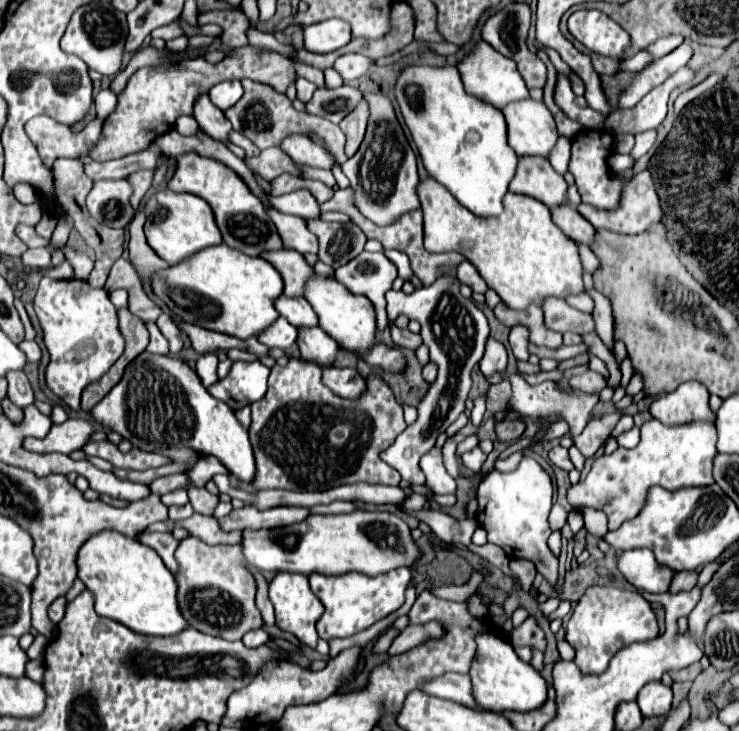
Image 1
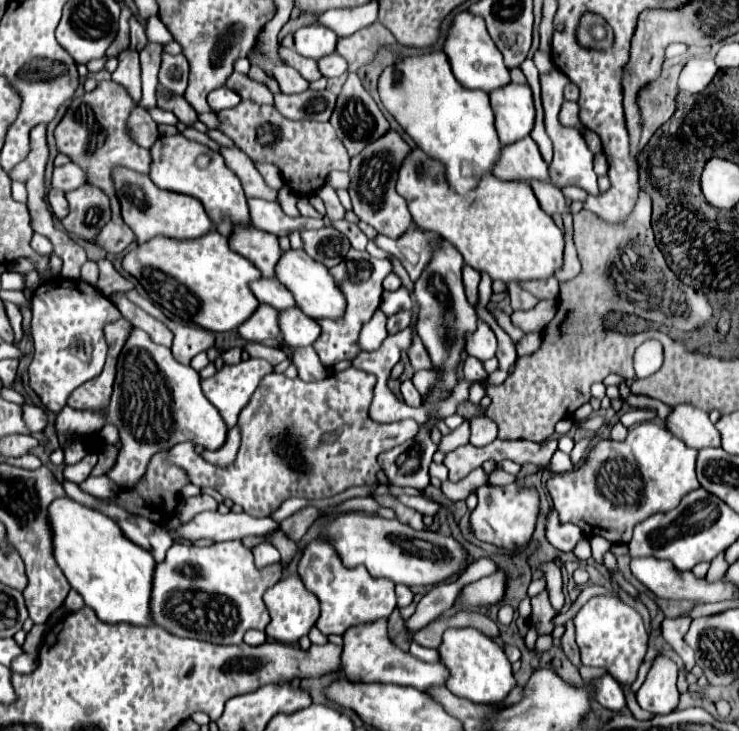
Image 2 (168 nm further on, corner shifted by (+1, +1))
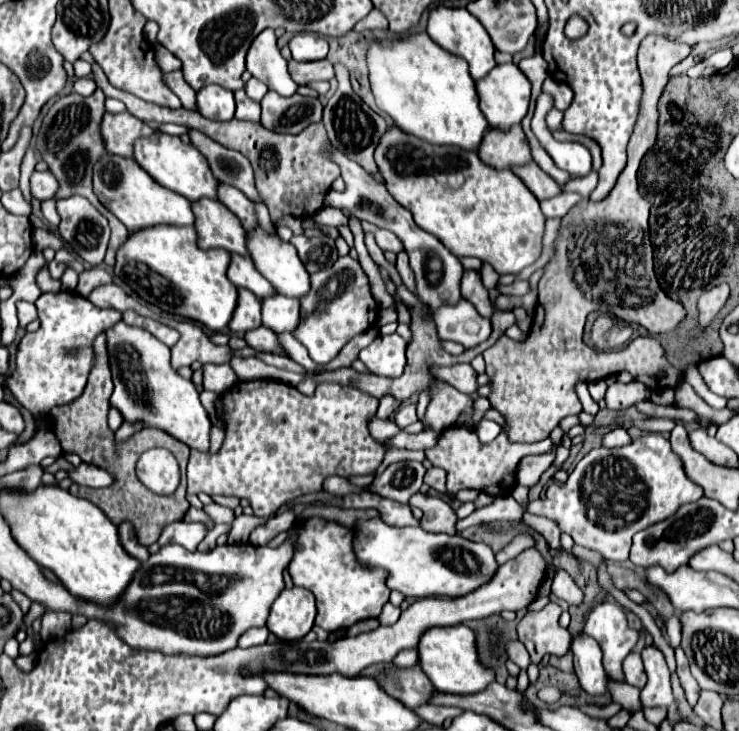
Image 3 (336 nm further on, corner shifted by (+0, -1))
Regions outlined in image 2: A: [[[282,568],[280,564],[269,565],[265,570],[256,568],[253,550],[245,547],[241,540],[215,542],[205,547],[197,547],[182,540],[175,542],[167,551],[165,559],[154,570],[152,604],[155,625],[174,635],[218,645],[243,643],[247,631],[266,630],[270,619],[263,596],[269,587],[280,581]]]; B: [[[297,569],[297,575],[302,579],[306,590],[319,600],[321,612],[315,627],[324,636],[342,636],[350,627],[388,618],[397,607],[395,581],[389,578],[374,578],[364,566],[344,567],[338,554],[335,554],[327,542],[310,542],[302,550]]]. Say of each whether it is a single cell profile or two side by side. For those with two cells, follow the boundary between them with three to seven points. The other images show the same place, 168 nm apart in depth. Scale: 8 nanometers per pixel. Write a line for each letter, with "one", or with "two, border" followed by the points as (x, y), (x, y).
A: one
B: one

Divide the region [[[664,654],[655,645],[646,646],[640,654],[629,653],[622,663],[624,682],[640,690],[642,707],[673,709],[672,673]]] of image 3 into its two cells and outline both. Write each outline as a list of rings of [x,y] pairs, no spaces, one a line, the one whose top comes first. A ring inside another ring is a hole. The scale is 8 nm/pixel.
[[[655,645],[646,646],[640,652],[648,677],[647,684],[640,690],[642,707],[661,707],[673,709],[674,698],[671,687],[672,673],[664,654]]]
[[[638,652],[629,653],[622,663],[624,682],[639,690],[647,684],[648,677],[645,672],[644,663]]]

